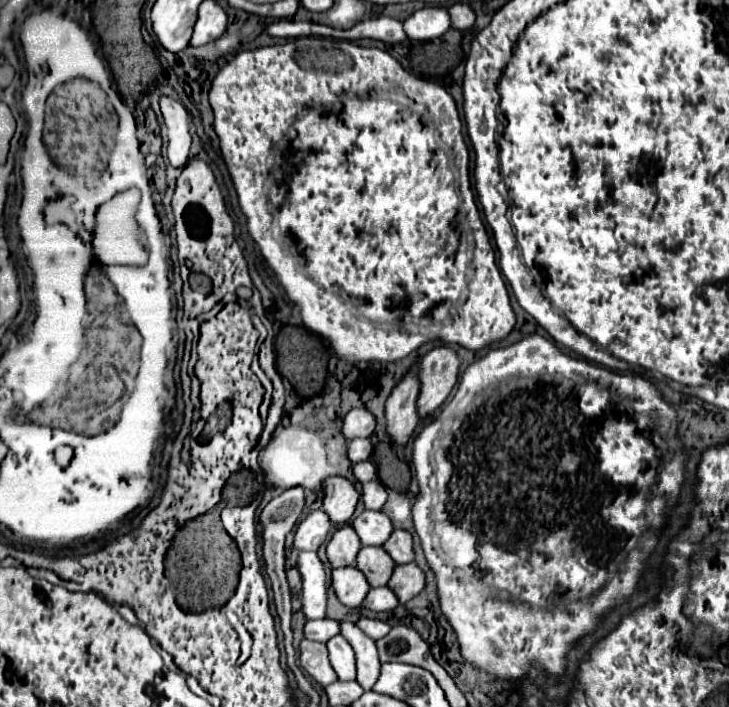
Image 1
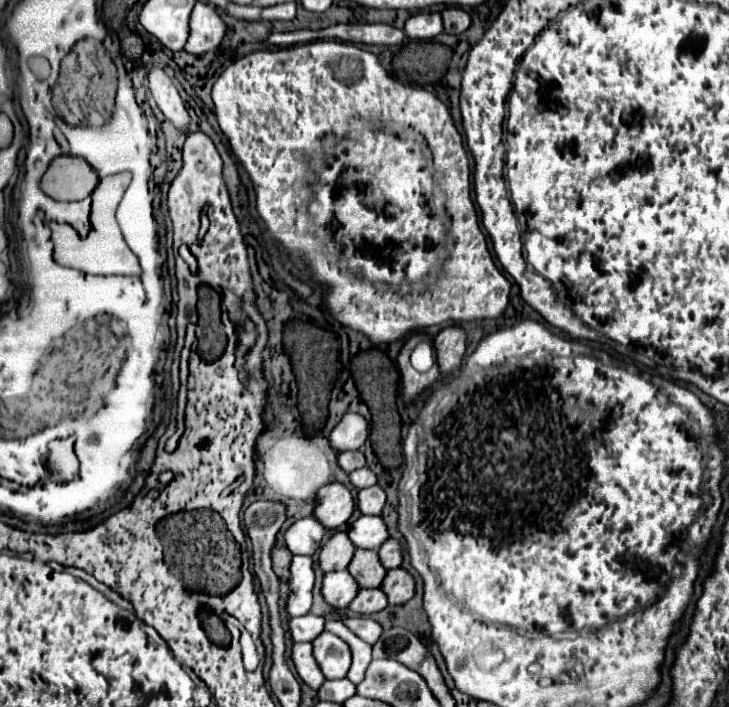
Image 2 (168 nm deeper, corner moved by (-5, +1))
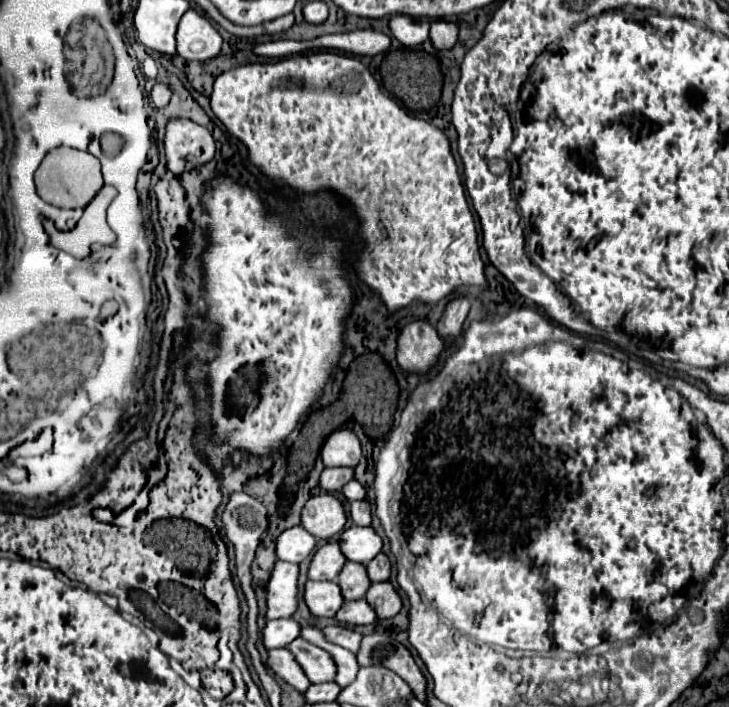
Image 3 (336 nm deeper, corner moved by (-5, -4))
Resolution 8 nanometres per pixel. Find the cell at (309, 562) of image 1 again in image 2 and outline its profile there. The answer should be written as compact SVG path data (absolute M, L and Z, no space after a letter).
M293 556L291 562L291 594L287 598L289 616L305 616L311 610L315 570L311 556Z

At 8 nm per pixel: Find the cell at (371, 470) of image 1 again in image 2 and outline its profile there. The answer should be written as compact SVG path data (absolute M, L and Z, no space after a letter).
M363 466L363 468L359 468L359 470L353 470L353 472L349 474L349 478L351 478L353 486L359 488L359 490L377 484L377 476L375 476L375 472L373 472L369 466Z

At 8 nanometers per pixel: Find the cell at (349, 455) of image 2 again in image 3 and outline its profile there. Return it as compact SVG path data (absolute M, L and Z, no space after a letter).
M337 467L337 469L323 469L319 485L327 493L341 491L349 481L353 479L353 469L349 467Z

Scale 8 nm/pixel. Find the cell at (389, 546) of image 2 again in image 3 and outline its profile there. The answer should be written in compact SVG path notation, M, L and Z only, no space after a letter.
M379 553L377 557L371 559L371 563L367 565L367 575L371 579L371 583L381 583L387 581L391 575L391 563L387 559L387 555Z

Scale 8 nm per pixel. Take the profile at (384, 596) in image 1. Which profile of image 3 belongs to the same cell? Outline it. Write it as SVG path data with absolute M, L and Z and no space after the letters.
M357 599L357 601L345 601L337 611L335 619L345 625L369 625L377 617L365 599Z

